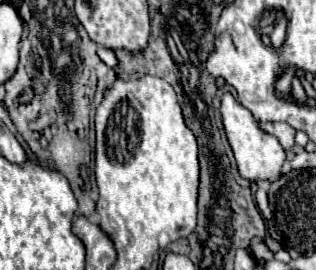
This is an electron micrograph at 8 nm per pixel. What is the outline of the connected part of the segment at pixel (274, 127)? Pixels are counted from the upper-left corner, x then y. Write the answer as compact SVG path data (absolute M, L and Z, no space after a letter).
M260 122L258 124L260 130L264 130L266 134L272 134L274 138L278 138L278 142L282 144L284 150L290 150L294 146L294 134L296 130L290 124L280 124L280 122Z

